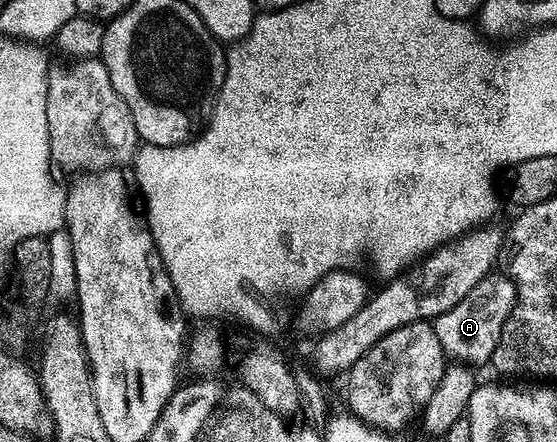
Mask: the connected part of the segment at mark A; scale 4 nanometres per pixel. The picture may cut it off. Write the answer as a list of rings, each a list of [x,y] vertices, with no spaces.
[[[496,275],[484,277],[456,306],[432,320],[436,338],[440,338],[440,346],[446,351],[447,357],[471,366],[489,365],[496,342],[500,342],[500,334],[512,314],[514,303],[518,301],[518,287],[509,275]]]

